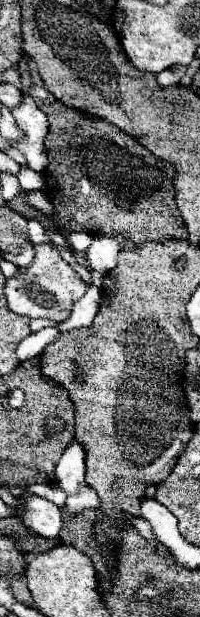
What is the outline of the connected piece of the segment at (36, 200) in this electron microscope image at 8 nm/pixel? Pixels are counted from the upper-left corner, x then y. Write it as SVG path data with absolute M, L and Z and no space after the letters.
M34 190L34 192L26 192L26 202L30 202L30 206L42 210L46 216L52 216L52 202L48 200L46 194Z

